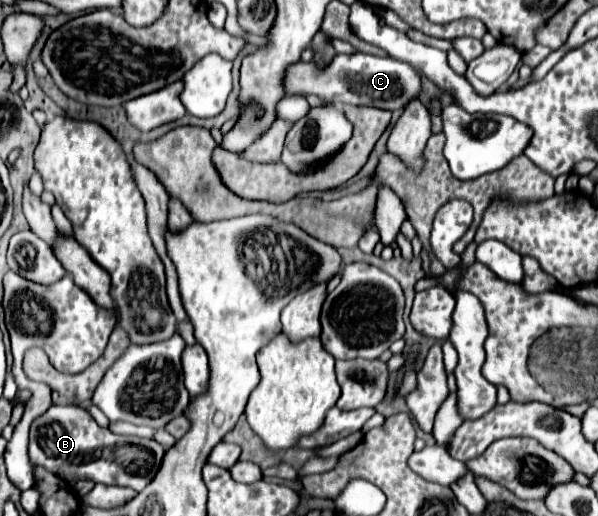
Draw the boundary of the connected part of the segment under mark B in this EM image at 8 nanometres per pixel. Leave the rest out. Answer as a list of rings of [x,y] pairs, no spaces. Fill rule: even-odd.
[[[52,405],[42,417],[34,419],[30,425],[30,445],[28,445],[30,461],[60,475],[70,485],[74,485],[80,479],[92,479],[94,483],[130,487],[140,493],[156,477],[164,453],[166,453],[164,447],[162,447],[162,455],[156,453],[154,439],[122,437],[122,435],[114,435],[108,429],[98,427],[98,423],[92,419],[92,415],[86,409],[74,405],[68,407]],[[128,445],[130,445],[130,457],[128,457],[130,461],[126,465],[122,455],[124,451],[120,449]]]

